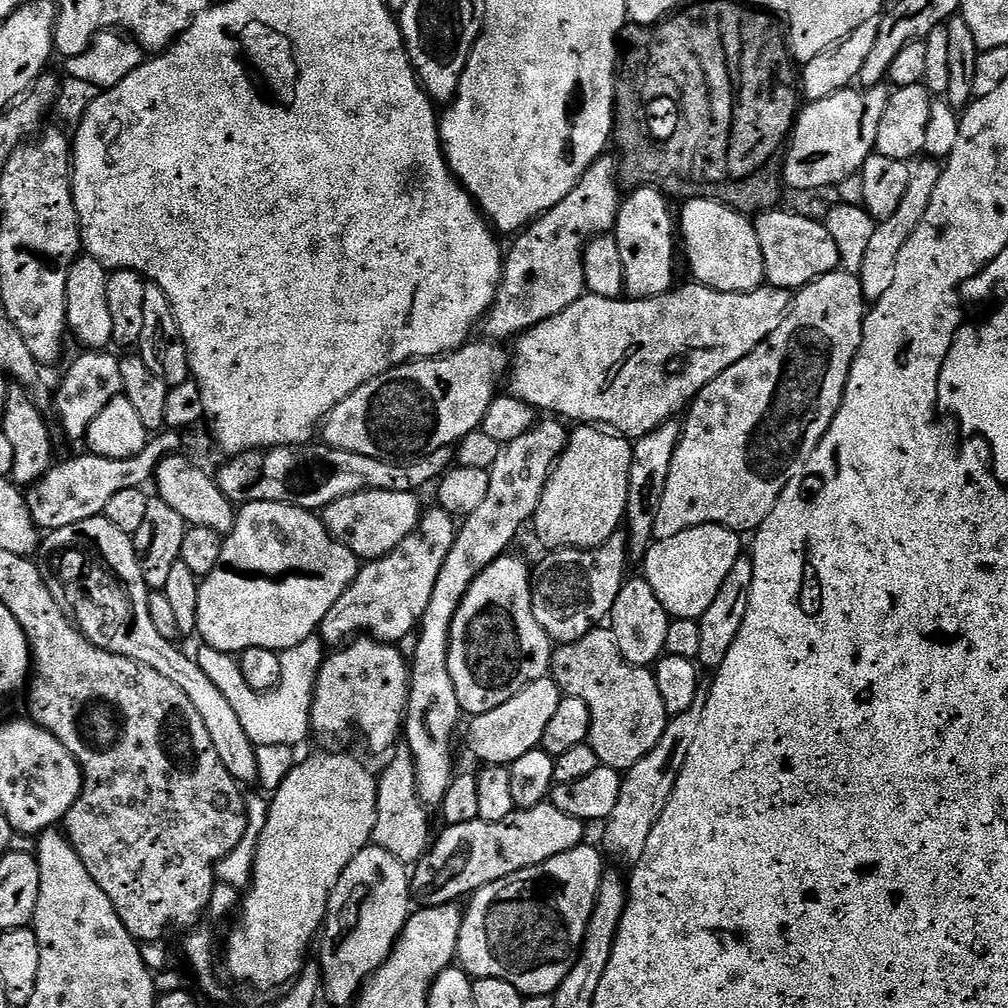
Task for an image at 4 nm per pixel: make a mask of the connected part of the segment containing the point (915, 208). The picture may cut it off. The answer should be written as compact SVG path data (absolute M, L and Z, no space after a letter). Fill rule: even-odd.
M921 159L915 165L910 178L910 186L906 186L906 194L902 198L898 210L894 210L894 214L890 214L890 218L877 223L874 238L867 247L866 258L863 259L859 272L865 301L878 301L882 298L882 294L886 294L886 290L890 290L890 285L894 283L894 273L898 271L898 254L902 254L902 246L906 246L906 242L910 242L914 230L918 230L918 222L922 222L922 218L926 218L926 206L930 206L930 198L934 198L934 189L938 187L941 171L942 166L937 159Z

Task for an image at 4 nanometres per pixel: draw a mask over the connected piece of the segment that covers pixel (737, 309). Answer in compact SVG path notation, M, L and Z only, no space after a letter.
M688 282L685 288L679 288L668 292L665 296L655 296L649 300L637 300L635 298L615 300L614 298L598 298L591 294L580 296L578 302L566 306L566 310L562 310L562 314L534 326L515 341L516 352L514 348L514 359L510 364L511 395L517 396L519 400L525 400L530 407L539 410L541 413L555 414L565 421L576 420L572 422L580 426L603 426L605 429L625 438L645 436L655 431L656 428L669 423L673 418L676 418L676 415L679 417L695 400L696 395L710 381L718 378L718 374L722 374L730 366L734 366L734 362L746 358L746 354L754 351L763 340L770 338L770 334L774 334L774 330L778 330L778 326L782 326L782 322L788 316L788 311L792 309L794 299L793 293L789 289L773 288L771 286L761 286L753 292L719 292L713 288L708 288L705 284Z

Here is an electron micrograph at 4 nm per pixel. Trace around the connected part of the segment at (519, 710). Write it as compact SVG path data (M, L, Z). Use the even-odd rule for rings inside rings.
M550 678L536 680L526 686L510 702L502 702L502 706L494 706L494 710L486 710L486 714L478 714L467 721L468 748L481 761L484 766L509 766L522 755L540 748L542 734L546 734L546 725L551 716L558 711L558 702L562 698L560 687Z

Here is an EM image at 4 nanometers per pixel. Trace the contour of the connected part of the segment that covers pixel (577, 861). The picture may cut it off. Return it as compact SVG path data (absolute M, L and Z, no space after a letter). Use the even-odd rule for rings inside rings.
M588 842L580 844L574 850L566 850L566 854L558 854L538 866L530 866L526 870L518 870L518 874L510 874L510 878L502 878L490 886L479 888L476 892L473 892L464 908L462 926L458 934L456 955L459 967L477 980L482 978L502 978L502 982L510 982L510 986L514 986L518 991L524 993L525 997L551 996L552 993L556 992L558 986L562 986L562 978L566 978L566 974L570 974L574 962L580 956L580 947L584 941L586 926L590 922L590 914L594 910L596 899L600 893L600 880L606 871L606 865L604 865L605 857L602 855L601 849L599 847L596 847L597 849L591 848L590 844Z

